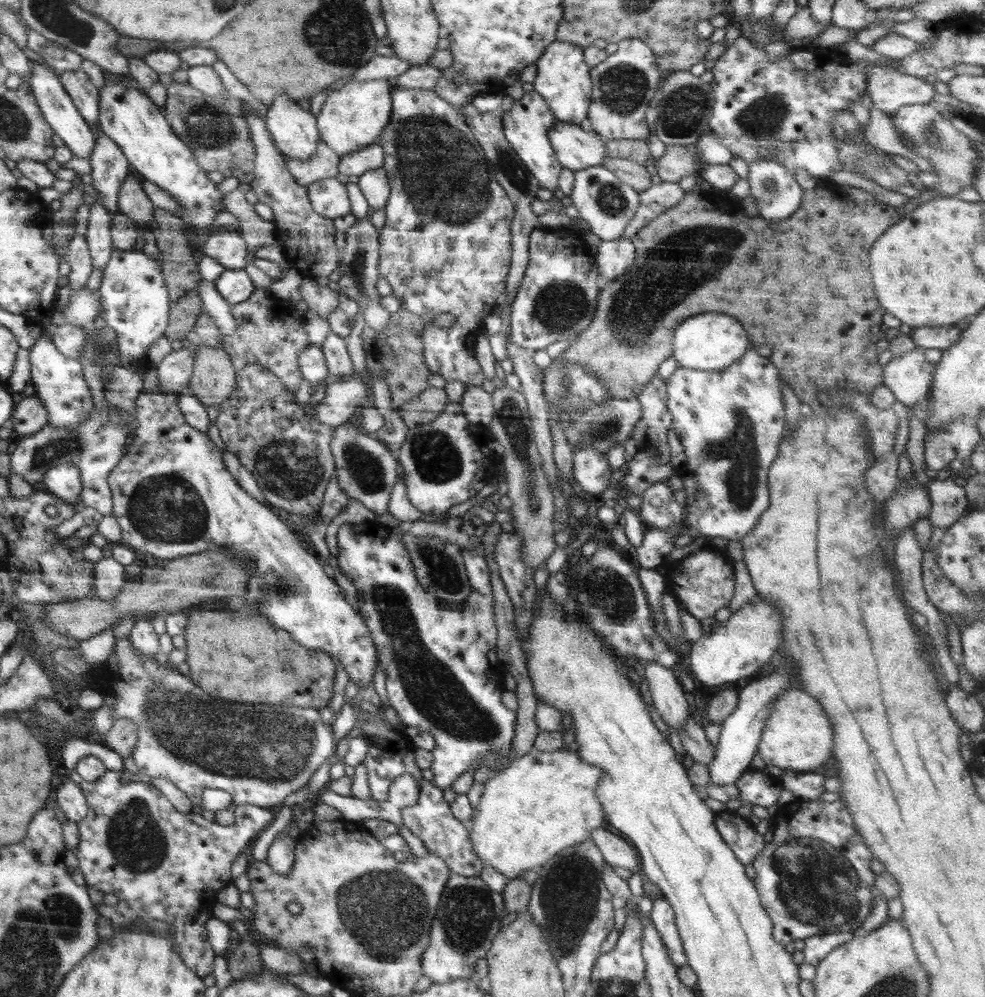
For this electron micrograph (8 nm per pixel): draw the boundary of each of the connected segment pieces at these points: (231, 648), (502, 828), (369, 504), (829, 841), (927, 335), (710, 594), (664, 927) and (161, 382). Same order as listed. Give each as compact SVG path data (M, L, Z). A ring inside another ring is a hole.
M230 610L212 612L187 612L188 624L185 626L186 662L190 666L190 680L200 682L200 688L208 694L218 692L222 700L234 702L274 702L284 705L325 708L334 696L334 676L336 664L334 659L323 650L304 648L301 644L290 638L290 633L276 630L264 618L254 616L238 616Z
M533 749L485 782L477 809L467 824L468 841L484 865L493 866L510 881L522 878L524 870L538 870L556 853L588 839L594 830L605 826L605 812L596 794L602 770L578 758L575 750L540 752Z
M344 423L337 429L336 438L329 445L340 490L347 498L362 502L376 516L386 514L392 490L401 476L399 460L376 435L365 434L360 425Z
M796 797L773 810L772 823L774 840L765 845L752 866L756 872L754 886L764 910L773 922L773 939L785 946L816 935L856 933L873 905L876 875L870 869L874 857L872 851L854 828L846 802L842 799L828 802L818 797Z
M944 325L937 327L915 327L911 331L911 340L914 346L926 349L946 351L950 346L958 343L961 330L955 326Z
M704 546L688 556L669 564L670 569L663 573L666 592L673 594L679 604L692 614L702 619L714 616L723 606L728 606L735 589L734 561L726 550L718 551L711 546Z
M666 897L653 901L649 917L669 952L671 962L677 968L687 965L685 948L676 926L675 912Z
M185 343L178 352L168 354L156 365L158 369L158 392L176 393L188 387L193 373L198 343Z

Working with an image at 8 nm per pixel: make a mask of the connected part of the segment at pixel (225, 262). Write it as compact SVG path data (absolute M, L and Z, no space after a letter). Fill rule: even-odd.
M214 228L204 244L205 256L215 258L226 269L244 269L247 264L248 244L236 228Z

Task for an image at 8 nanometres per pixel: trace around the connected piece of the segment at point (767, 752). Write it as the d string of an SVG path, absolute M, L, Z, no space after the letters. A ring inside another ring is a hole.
M789 689L776 697L772 713L766 721L762 737L758 742L758 754L766 766L776 766L784 772L813 772L817 773L823 764L830 759L833 736L830 720L826 718L822 705L810 694L802 690Z

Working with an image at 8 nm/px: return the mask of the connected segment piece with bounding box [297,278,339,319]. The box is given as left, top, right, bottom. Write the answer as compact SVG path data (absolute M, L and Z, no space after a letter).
M302 278L297 297L304 299L308 308L326 319L338 307L339 294L328 286L319 286L316 280Z

